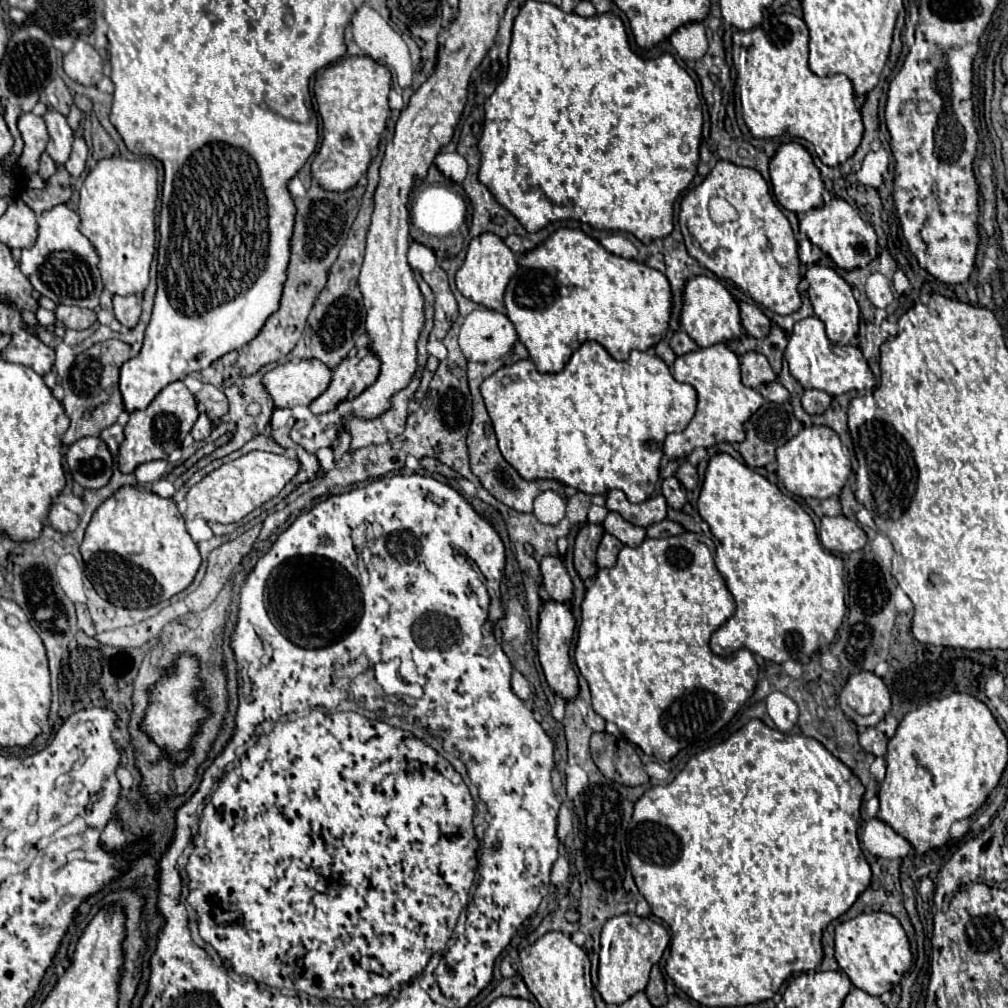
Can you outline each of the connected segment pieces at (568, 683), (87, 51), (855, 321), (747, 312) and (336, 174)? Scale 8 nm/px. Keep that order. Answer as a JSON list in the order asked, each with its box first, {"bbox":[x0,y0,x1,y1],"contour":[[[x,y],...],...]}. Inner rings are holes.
[{"bbox":[537,602,579,700],"contour":[[[545,602],[543,612],[539,614],[539,630],[537,630],[537,656],[543,668],[543,674],[551,686],[551,690],[555,694],[561,694],[563,700],[573,700],[579,694],[579,686],[577,686],[577,676],[575,670],[571,666],[571,642],[573,642],[573,630],[575,630],[575,618],[569,610],[569,606],[565,604],[557,604],[557,602]]]},{"bbox":[63,38,103,86],"contour":[[[77,38],[71,52],[63,54],[65,74],[85,86],[93,86],[103,78],[103,62],[97,50],[85,40]]]},{"bbox":[805,264,859,344],"contour":[[[813,264],[805,272],[805,278],[809,282],[807,292],[811,298],[815,316],[825,324],[827,338],[837,344],[849,344],[853,340],[853,336],[857,334],[857,326],[859,326],[859,306],[857,306],[857,300],[853,296],[851,286],[833,268],[819,266],[819,264]]]},{"bbox":[739,302,771,338],"contour":[[[739,302],[741,308],[741,322],[749,336],[753,338],[765,338],[771,332],[771,320],[763,314],[763,310],[757,304]]]},{"bbox":[311,56,391,192],"contour":[[[345,56],[343,60],[327,66],[323,72],[317,74],[313,92],[323,120],[323,142],[311,164],[311,174],[321,182],[325,190],[345,192],[353,188],[367,172],[371,150],[379,146],[381,134],[391,114],[387,104],[389,90],[389,68],[369,56]],[[327,160],[333,160],[335,168],[323,170],[323,164]]]}]

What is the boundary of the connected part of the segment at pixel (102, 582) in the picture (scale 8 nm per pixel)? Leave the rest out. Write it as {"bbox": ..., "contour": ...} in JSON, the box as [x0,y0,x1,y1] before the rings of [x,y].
{"bbox":[81,486,201,608],"contour":[[[123,486],[95,510],[81,542],[81,556],[85,560],[85,576],[91,580],[95,592],[119,608],[151,608],[169,600],[193,582],[201,566],[197,544],[185,530],[185,520],[179,514],[177,504],[133,486]]]}

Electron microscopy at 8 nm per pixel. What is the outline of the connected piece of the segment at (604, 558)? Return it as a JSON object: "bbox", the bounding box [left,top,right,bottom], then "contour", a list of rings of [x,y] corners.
{"bbox":[597,534,623,568],"contour":[[[605,534],[599,548],[597,548],[597,566],[599,568],[611,568],[617,562],[617,554],[623,548],[623,544],[613,538],[611,534]]]}

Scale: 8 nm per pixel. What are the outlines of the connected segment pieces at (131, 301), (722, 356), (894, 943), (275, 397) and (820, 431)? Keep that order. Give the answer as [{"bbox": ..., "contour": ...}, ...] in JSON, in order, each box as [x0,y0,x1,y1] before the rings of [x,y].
[{"bbox":[113,296,141,328],"contour":[[[113,296],[113,312],[123,326],[135,328],[141,316],[141,302],[137,296]]]},{"bbox":[663,344,763,460],"contour":[[[715,344],[709,348],[699,348],[693,354],[677,356],[673,364],[673,378],[685,384],[691,384],[697,392],[697,412],[689,426],[683,432],[669,434],[665,438],[663,452],[669,460],[685,458],[695,448],[711,448],[719,442],[743,442],[745,430],[743,424],[759,410],[763,398],[753,390],[741,384],[741,370],[735,352],[731,352],[725,344]]]},{"bbox":[835,912,911,996],"contour":[[[885,912],[859,914],[835,928],[835,958],[855,988],[881,996],[899,984],[903,972],[911,966],[909,940],[897,918]]]},{"bbox":[263,360,331,408],"contour":[[[291,360],[263,376],[263,386],[277,408],[311,404],[331,382],[331,370],[317,360]]]},{"bbox":[777,426,851,498],"contour":[[[809,426],[795,434],[789,442],[777,448],[777,476],[779,482],[801,498],[831,498],[839,496],[851,474],[851,462],[835,430],[827,426]]]}]

